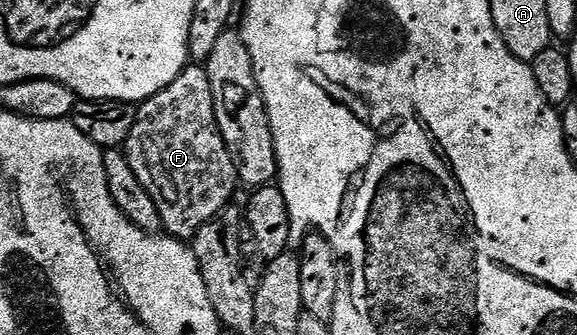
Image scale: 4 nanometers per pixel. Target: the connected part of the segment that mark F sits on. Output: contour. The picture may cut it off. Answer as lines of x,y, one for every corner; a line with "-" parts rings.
189,66
158,94
143,101
137,107
136,121
128,135
128,141
122,145
122,151
128,157
130,166
142,182
142,186
154,198
163,231
167,235
185,242
191,241
206,222
210,222
224,208
233,203
232,195
238,189
236,162
220,133
214,110
214,94
210,88
208,69
204,66

